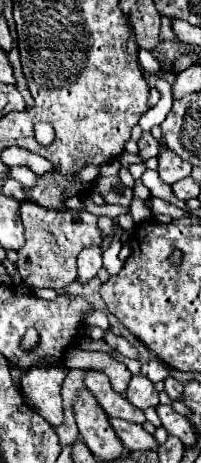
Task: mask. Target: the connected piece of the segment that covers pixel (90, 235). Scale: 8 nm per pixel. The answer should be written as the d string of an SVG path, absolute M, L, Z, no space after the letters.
M24 201L20 205L22 225L26 243L18 251L18 269L22 281L30 289L50 287L54 291L62 291L76 279L76 257L84 247L100 245L100 229L98 217L90 215L88 211L72 211L66 209L64 213L56 209L44 209L32 201Z

